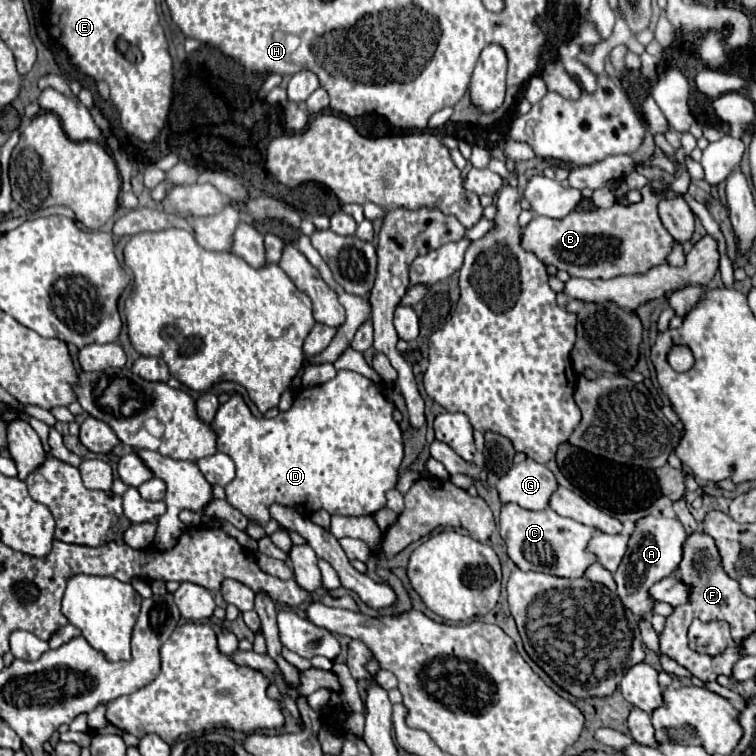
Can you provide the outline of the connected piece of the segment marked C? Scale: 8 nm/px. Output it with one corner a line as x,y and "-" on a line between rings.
504,504
500,512
500,536
508,546
508,556
520,570
534,570
560,578
580,578
586,568
596,562
596,556
588,552
588,542
596,528
564,518
552,508
538,512
524,510
518,504

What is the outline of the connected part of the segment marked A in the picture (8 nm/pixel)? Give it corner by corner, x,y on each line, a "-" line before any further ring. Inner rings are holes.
646,516
636,524
636,532
630,538
628,544
628,552
622,560
622,564
618,566
618,570
614,572
614,580
618,584
618,596
624,602
624,606
630,606
630,610
644,620
652,618
652,608
656,604
656,600
648,594
650,586
654,586
656,582
660,582
662,578
670,576
676,566
680,564
682,558
682,544
684,538
688,534
684,532
682,524
674,518
664,518
664,516

